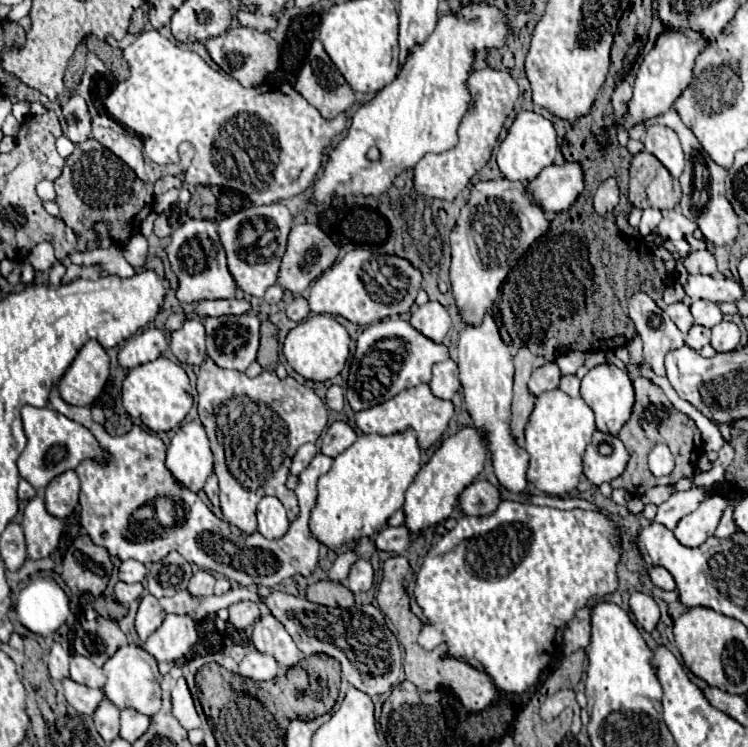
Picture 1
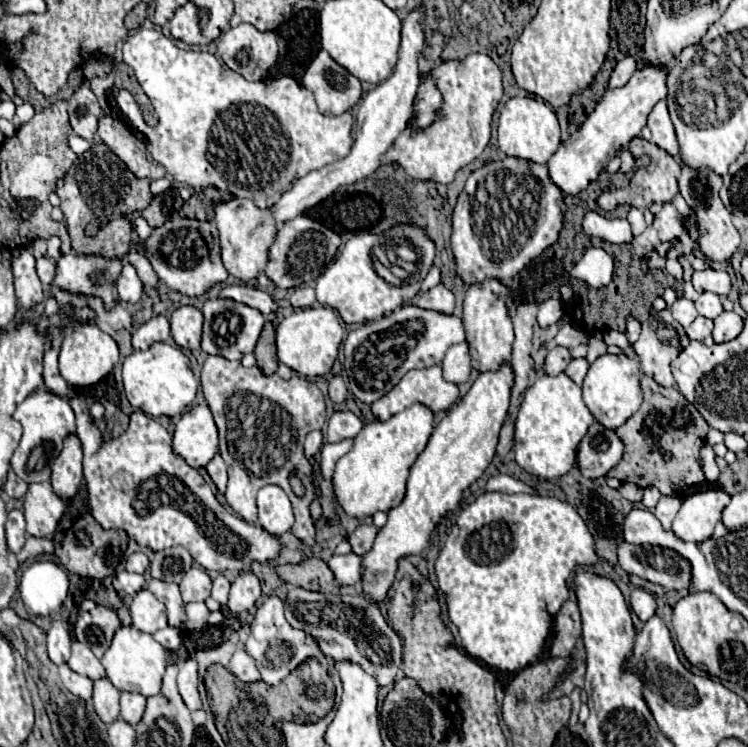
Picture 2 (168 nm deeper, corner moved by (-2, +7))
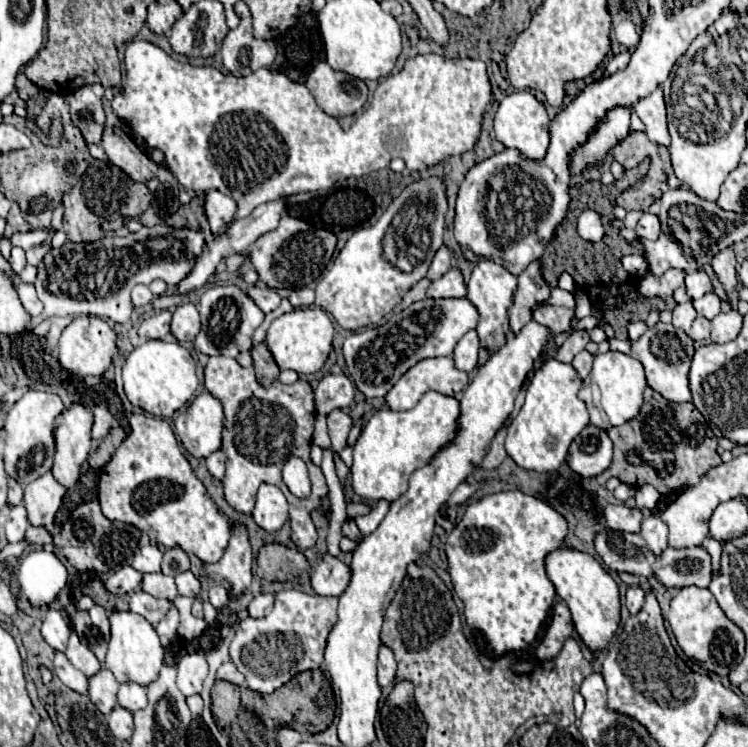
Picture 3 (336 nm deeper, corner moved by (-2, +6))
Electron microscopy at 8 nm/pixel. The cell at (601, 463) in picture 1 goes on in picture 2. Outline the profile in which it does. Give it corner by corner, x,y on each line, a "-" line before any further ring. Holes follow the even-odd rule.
594,422
578,446
578,468
586,478
600,478
606,476
622,460
622,454
624,454
624,444
616,436
616,432
-
598,434
606,440
608,444
606,450
594,448
594,438

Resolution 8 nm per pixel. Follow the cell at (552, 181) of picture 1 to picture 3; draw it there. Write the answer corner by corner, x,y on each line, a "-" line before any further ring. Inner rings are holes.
628,107
612,109
598,125
598,129
592,133
592,137
580,149
574,151
570,161
570,171
582,173
586,167
600,163
606,157
606,153
628,135
630,113
632,111

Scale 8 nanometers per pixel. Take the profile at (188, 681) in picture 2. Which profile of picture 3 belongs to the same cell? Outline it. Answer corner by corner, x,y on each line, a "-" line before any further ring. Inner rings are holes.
202,653
186,654
176,663
178,689
188,697
202,691
204,677
208,675
208,663

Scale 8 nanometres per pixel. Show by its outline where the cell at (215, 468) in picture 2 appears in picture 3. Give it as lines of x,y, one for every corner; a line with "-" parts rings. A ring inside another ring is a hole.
220,449
206,457
208,471
214,475
214,479
222,479
224,477
224,463
226,463
226,455

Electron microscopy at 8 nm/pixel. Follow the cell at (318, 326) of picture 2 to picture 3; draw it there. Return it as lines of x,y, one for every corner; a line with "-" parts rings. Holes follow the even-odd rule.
304,307
274,319
266,331
264,343
268,345
280,369
294,369
300,375
302,373
308,375
308,373
316,373
324,365
332,349
332,335
334,335
334,327
330,317
318,307

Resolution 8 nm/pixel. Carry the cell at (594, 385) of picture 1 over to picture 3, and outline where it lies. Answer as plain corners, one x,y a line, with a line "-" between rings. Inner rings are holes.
608,351
608,353
598,353
594,357
592,371
582,381
582,389
578,397
586,403
586,409
590,413
590,423
600,429
610,429
614,425
624,425
626,421
638,415
642,407
644,387
646,387
646,377
642,363
630,355

